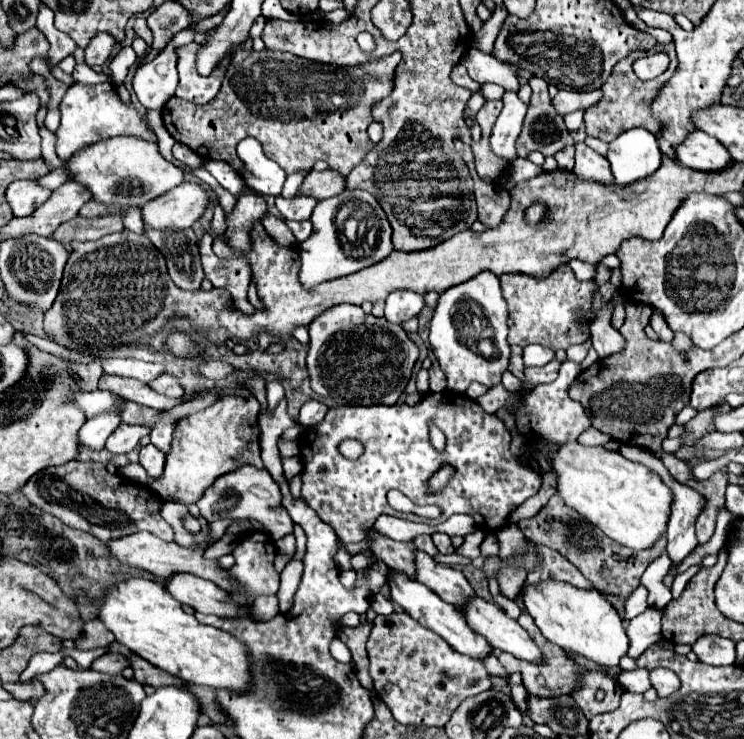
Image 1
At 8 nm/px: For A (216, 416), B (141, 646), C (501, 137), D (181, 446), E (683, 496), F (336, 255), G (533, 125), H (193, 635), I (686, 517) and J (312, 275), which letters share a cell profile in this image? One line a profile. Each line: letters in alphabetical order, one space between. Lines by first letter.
A D
B H
C
E I
F J
G

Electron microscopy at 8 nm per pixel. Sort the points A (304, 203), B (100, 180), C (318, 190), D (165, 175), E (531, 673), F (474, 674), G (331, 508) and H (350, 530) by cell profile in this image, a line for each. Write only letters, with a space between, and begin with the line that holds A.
A
B D
C
E
F
G H

